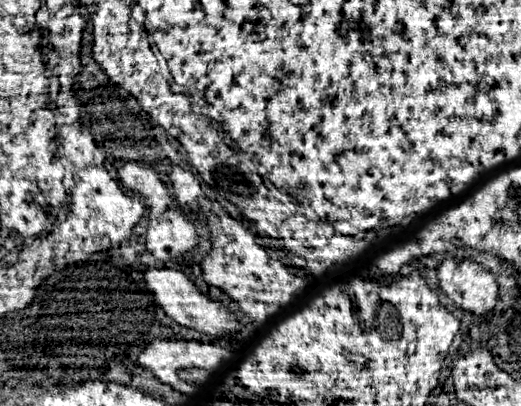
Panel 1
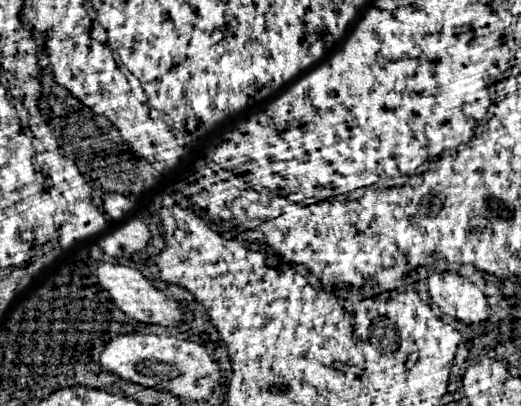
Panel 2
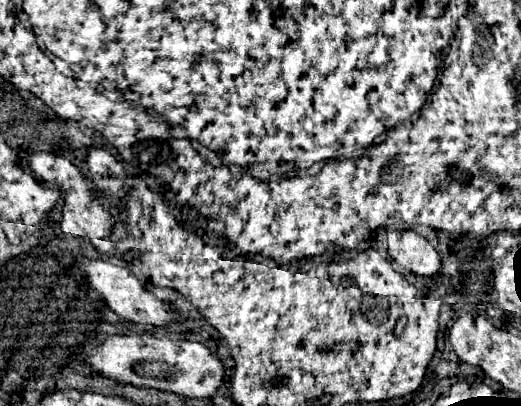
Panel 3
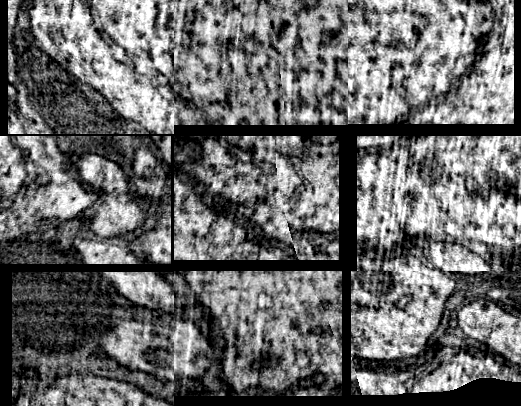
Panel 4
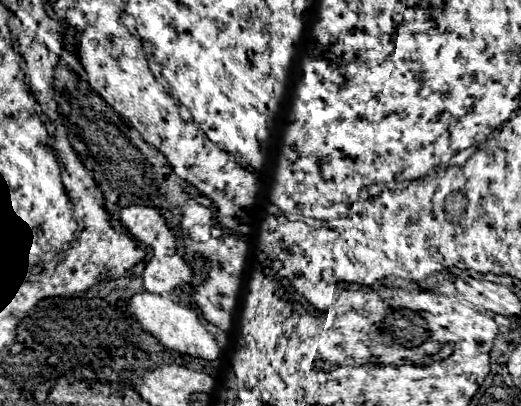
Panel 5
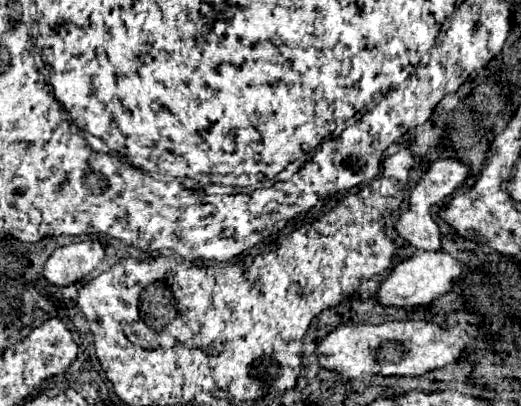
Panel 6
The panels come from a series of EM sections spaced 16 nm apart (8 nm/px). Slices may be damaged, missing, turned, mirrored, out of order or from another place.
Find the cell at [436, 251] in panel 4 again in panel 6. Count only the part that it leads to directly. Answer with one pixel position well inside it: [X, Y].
[68, 264]

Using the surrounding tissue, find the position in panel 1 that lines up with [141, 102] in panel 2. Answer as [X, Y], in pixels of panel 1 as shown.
[166, 79]

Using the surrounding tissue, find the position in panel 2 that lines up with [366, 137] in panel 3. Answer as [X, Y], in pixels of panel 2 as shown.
[410, 163]

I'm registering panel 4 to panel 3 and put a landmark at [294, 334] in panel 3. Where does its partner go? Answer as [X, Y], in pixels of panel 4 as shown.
[287, 316]

